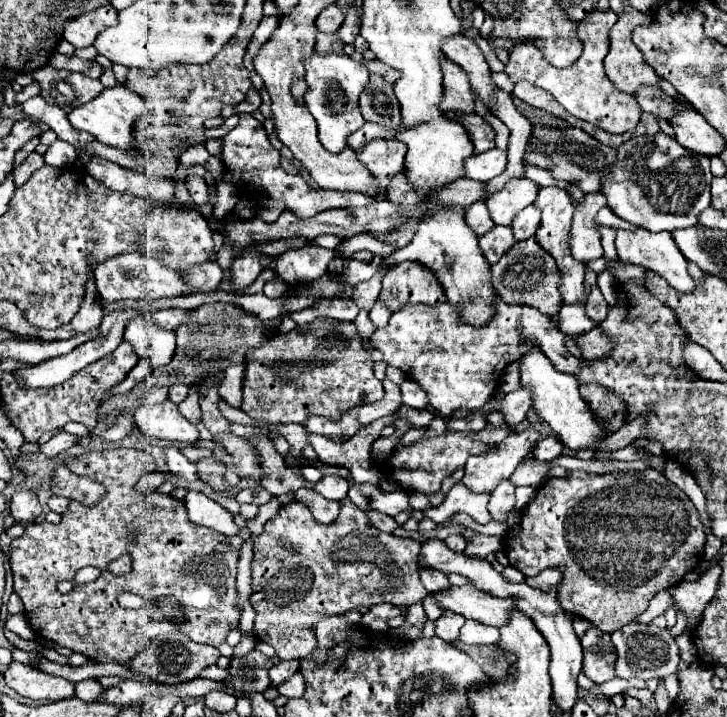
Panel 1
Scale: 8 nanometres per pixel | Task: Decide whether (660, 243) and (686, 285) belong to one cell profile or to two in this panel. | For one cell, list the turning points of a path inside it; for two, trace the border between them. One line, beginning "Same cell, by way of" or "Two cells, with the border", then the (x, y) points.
Same cell, by way of (682, 276)

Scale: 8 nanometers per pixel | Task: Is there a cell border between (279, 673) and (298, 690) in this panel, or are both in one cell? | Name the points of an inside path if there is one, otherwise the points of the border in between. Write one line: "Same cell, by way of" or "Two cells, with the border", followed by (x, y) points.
Two cells, with the border (277, 687), (280, 686), (281, 683), (287, 682), (294, 674), (296, 674), (296, 672), (299, 671)

